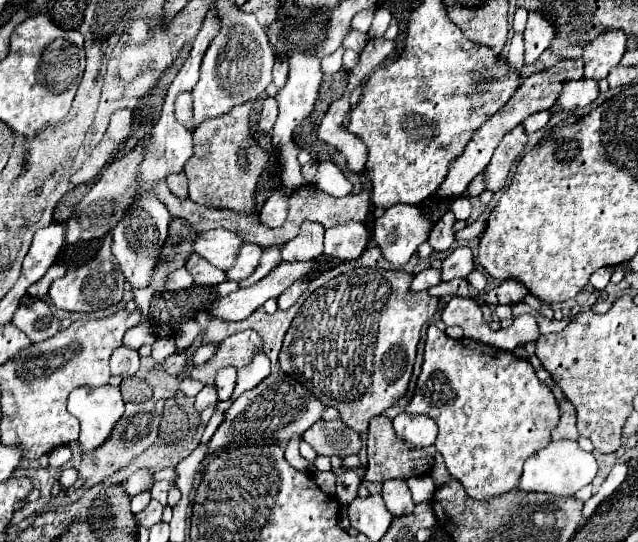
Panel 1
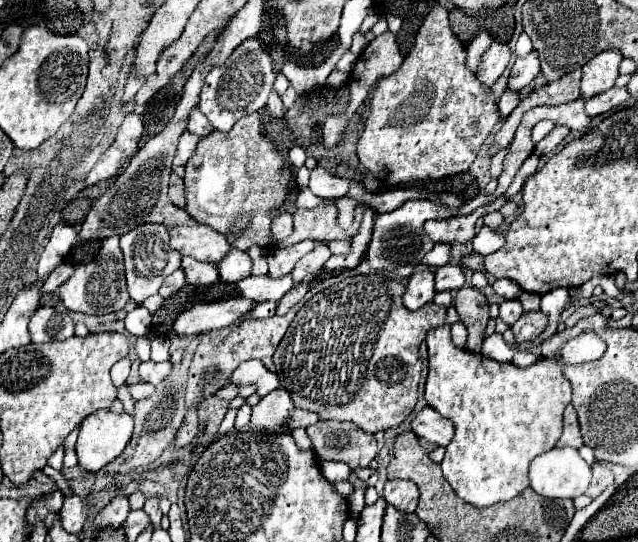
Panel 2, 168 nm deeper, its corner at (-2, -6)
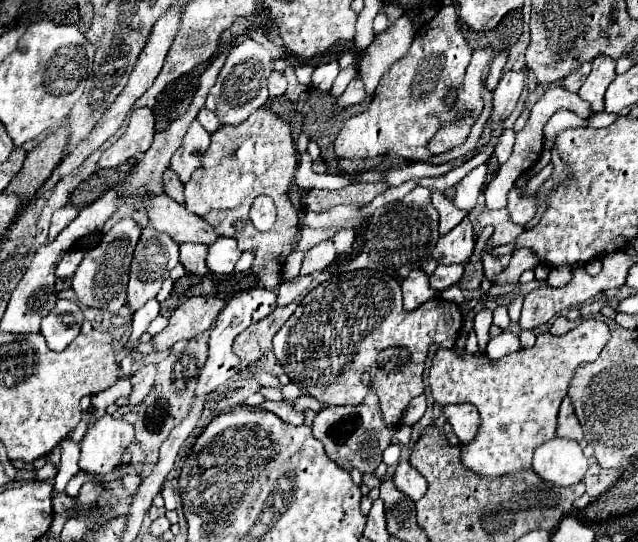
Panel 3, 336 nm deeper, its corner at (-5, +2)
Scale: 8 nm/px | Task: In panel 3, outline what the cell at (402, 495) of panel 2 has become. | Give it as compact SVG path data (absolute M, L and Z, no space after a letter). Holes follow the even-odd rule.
M401 462L393 474L393 480L397 488L411 496L411 500L419 500L427 492L427 480L423 474L419 474L409 462Z

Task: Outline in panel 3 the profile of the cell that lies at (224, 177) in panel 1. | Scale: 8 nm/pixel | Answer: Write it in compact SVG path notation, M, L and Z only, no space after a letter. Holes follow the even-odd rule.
M261 108L239 126L221 126L211 136L211 148L203 156L203 168L197 170L185 186L185 208L189 212L213 224L219 236L235 238L241 252L255 252L251 270L267 290L281 284L281 268L293 250L299 228L297 210L287 198L289 184L297 170L297 156L289 126L273 112ZM259 194L271 196L277 206L277 222L269 232L259 232L249 218L249 208Z

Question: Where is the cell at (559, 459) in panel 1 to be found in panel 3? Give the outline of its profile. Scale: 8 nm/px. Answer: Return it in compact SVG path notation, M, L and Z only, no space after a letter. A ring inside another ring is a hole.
M551 438L533 454L533 470L547 482L557 486L573 486L587 472L587 458L575 440Z

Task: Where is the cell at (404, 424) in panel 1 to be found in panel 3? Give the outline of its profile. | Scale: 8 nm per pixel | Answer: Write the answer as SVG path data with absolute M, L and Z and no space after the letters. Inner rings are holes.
M469 402L463 404L449 404L445 406L445 416L453 426L453 432L457 434L461 444L469 444L481 426L481 416L477 412L477 408Z

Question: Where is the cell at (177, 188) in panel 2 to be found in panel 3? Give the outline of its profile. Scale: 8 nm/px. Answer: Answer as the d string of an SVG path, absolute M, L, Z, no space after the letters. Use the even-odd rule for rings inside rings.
M165 170L165 174L163 174L163 190L175 202L183 202L183 184L179 182L179 178L177 178L175 172Z

